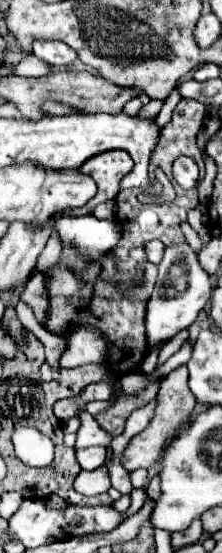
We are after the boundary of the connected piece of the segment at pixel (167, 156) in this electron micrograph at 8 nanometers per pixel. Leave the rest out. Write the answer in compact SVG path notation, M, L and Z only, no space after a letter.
M183 98L173 110L171 122L161 128L161 140L151 156L151 164L155 164L161 170L171 170L175 158L189 156L199 164L201 178L203 178L205 166L195 142L195 136L201 128L203 114L205 114L205 106L201 102Z

